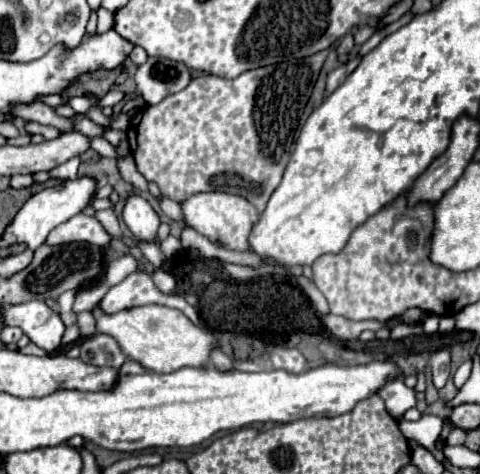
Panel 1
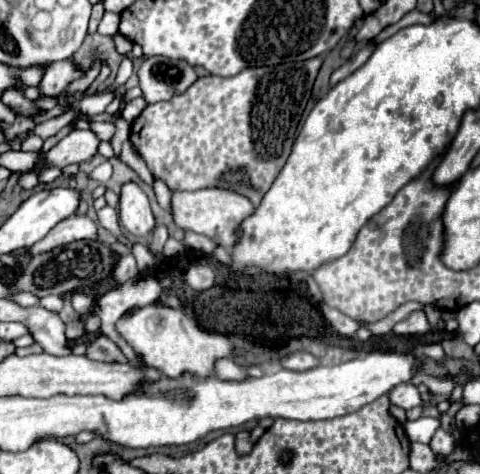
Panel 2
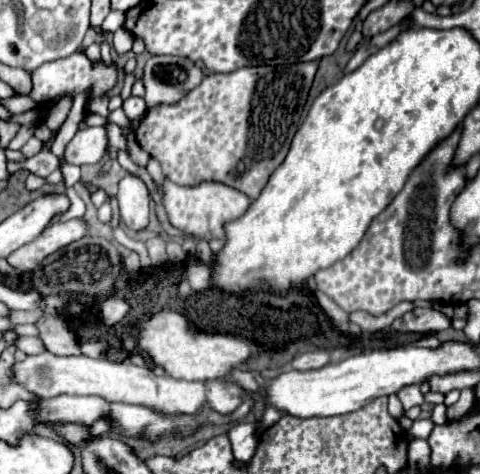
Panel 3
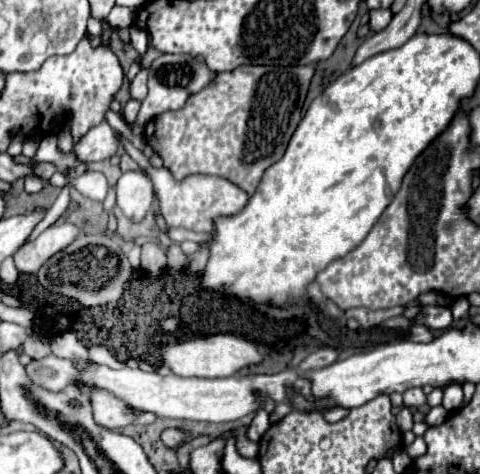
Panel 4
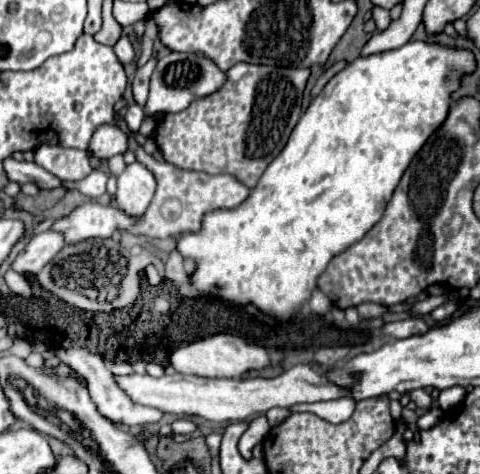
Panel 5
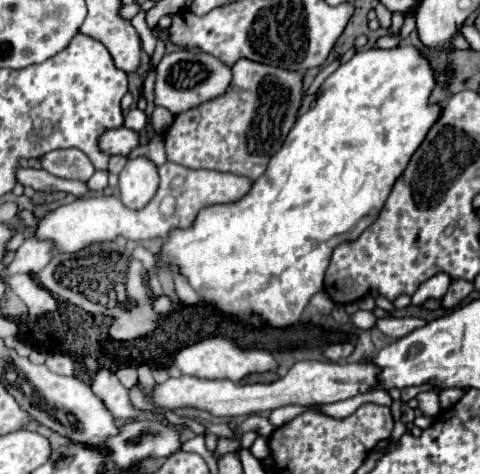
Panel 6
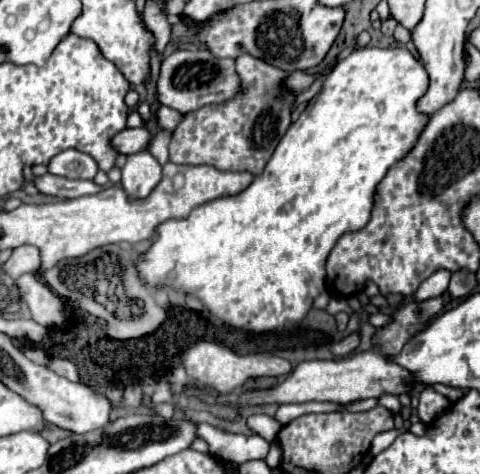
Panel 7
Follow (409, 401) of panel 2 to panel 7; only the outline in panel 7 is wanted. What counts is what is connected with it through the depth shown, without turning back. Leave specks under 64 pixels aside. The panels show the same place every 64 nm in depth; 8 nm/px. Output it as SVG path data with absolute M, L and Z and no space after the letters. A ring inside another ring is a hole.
M426 388L422 394L420 394L420 404L416 408L418 412L418 418L424 422L424 424L430 424L432 420L436 420L436 416L442 416L442 412L450 406L448 398L438 394L434 388Z

